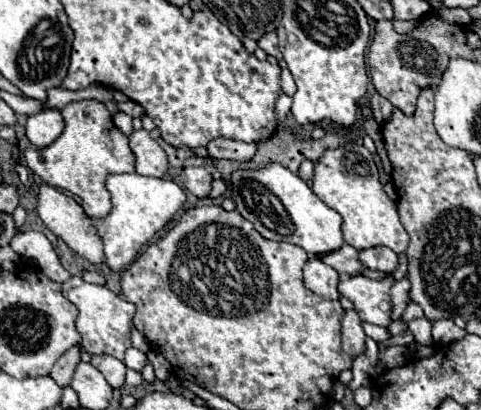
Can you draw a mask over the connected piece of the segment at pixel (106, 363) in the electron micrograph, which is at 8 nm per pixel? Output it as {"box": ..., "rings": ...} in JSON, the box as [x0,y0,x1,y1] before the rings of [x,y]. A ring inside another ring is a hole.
{"box":[90,354,126,388],"rings":[[[92,354],[90,364],[104,374],[106,382],[108,382],[112,388],[122,388],[122,386],[124,386],[126,366],[124,366],[124,362],[120,362],[118,358],[108,356],[108,354]]]}

